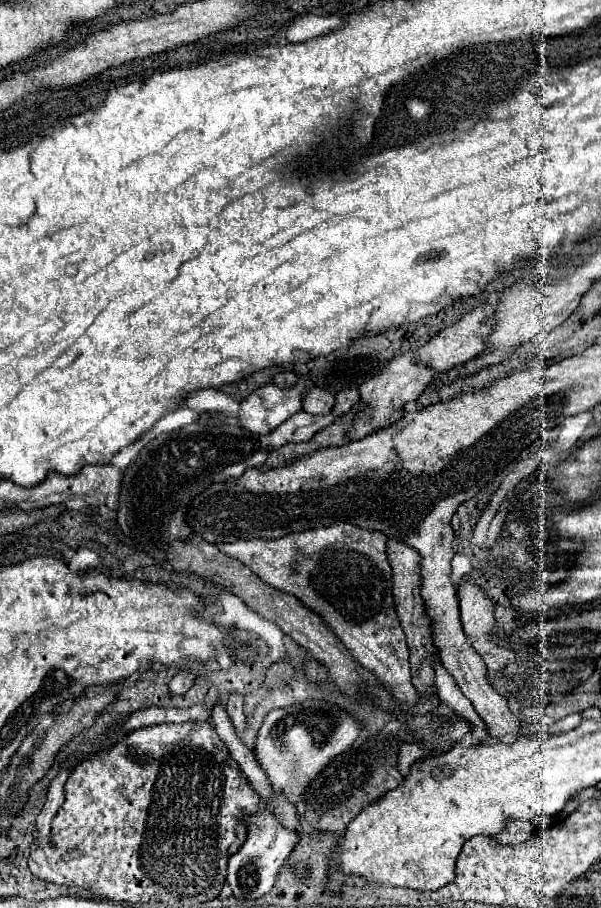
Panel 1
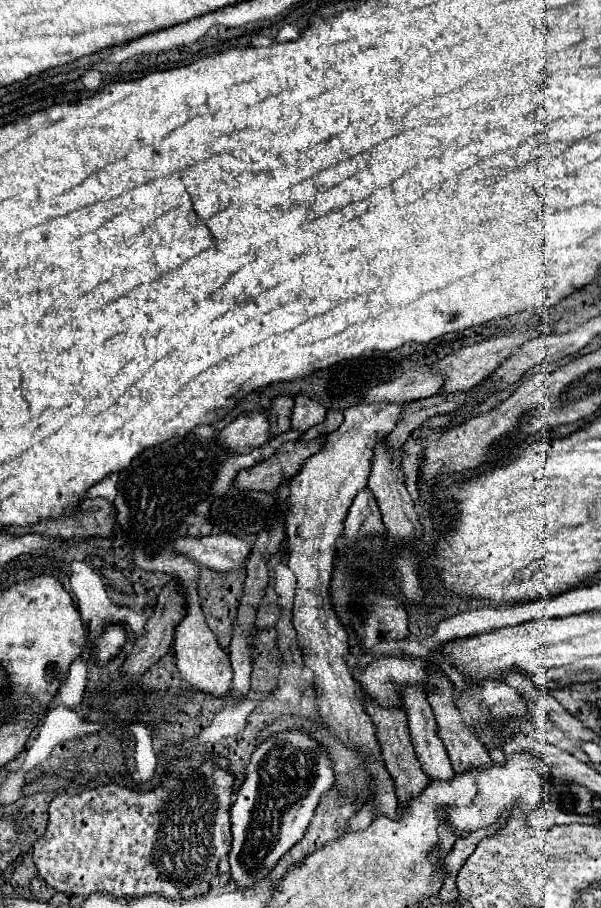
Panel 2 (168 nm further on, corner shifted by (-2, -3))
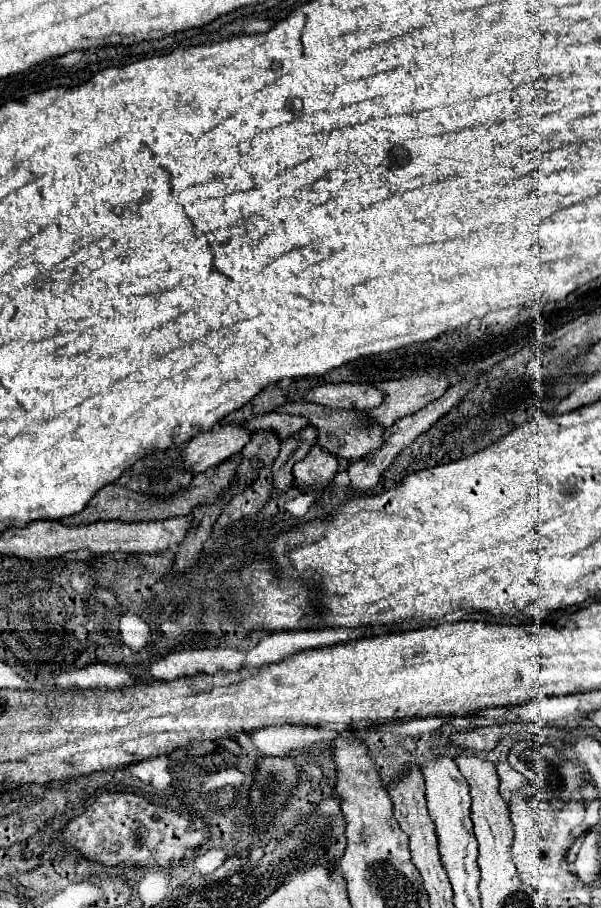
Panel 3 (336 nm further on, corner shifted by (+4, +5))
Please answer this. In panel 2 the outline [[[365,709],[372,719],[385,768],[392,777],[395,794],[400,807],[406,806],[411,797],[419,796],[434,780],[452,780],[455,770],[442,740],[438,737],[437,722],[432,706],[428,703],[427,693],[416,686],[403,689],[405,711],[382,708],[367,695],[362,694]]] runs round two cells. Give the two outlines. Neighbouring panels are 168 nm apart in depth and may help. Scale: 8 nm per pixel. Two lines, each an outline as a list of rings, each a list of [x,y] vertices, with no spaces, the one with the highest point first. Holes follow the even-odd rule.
[[[408,686],[403,689],[403,703],[409,725],[410,739],[414,746],[416,757],[429,781],[452,780],[455,770],[451,764],[450,757],[448,757],[446,747],[444,747],[442,740],[438,737],[437,722],[432,706],[428,703],[427,693],[424,693],[423,690],[416,686]]]
[[[362,694],[362,697],[365,709],[370,719],[372,719],[376,730],[385,768],[393,779],[399,805],[400,807],[404,807],[406,806],[406,801],[411,800],[411,797],[419,796],[428,787],[428,784],[431,784],[416,757],[416,752],[410,739],[407,715],[405,711],[399,709],[382,708],[382,706],[378,706],[365,694]]]

